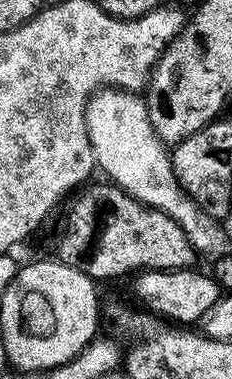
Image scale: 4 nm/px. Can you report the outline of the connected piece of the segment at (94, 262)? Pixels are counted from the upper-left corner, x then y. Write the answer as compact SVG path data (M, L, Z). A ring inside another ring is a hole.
M115 184L92 185L85 185L67 203L68 215L56 242L55 257L59 261L78 268L94 280L120 278L123 274L145 270L182 270L197 265L197 250L166 212L142 205Z

